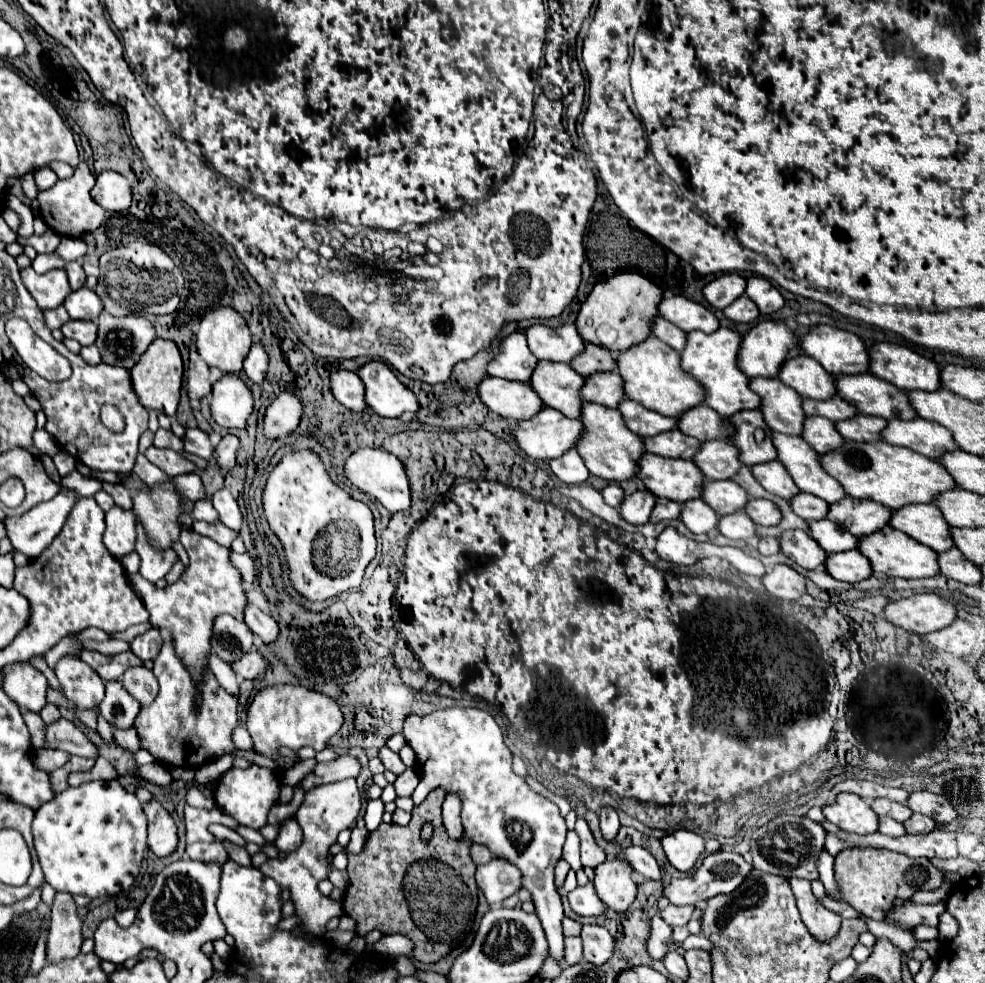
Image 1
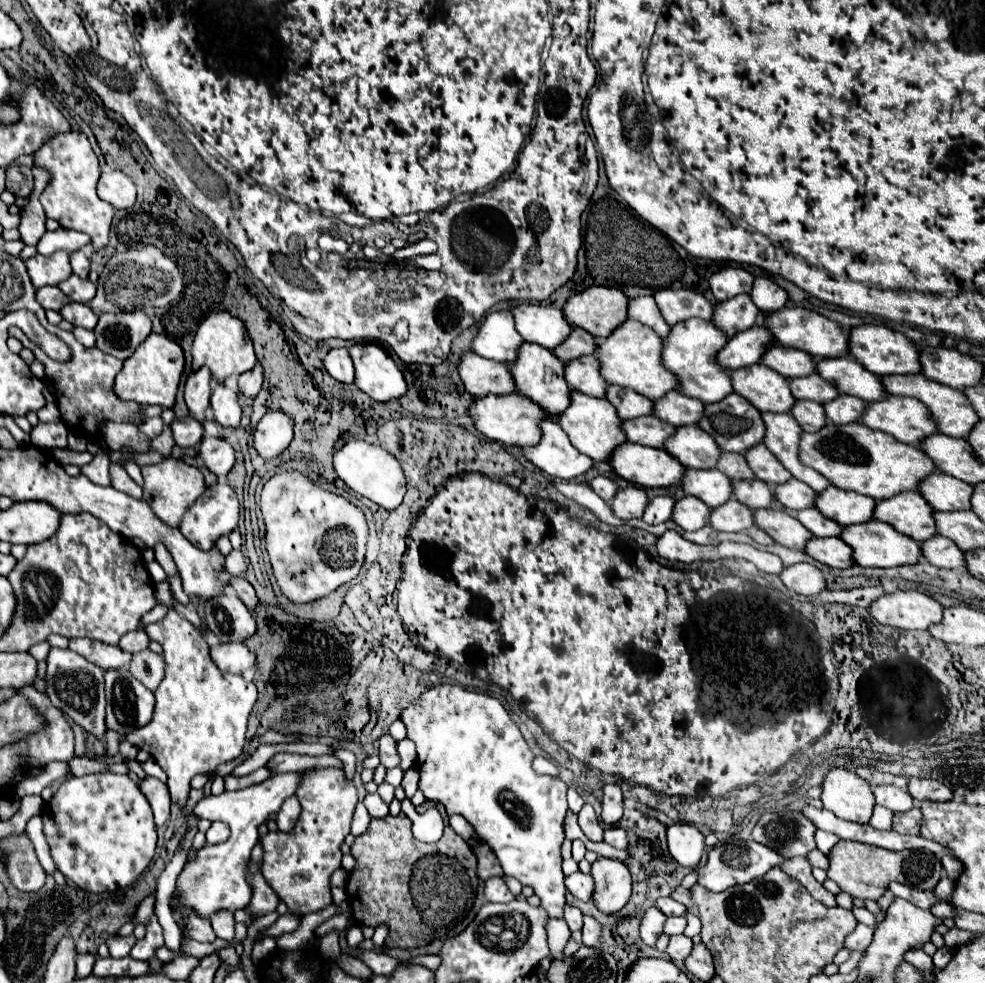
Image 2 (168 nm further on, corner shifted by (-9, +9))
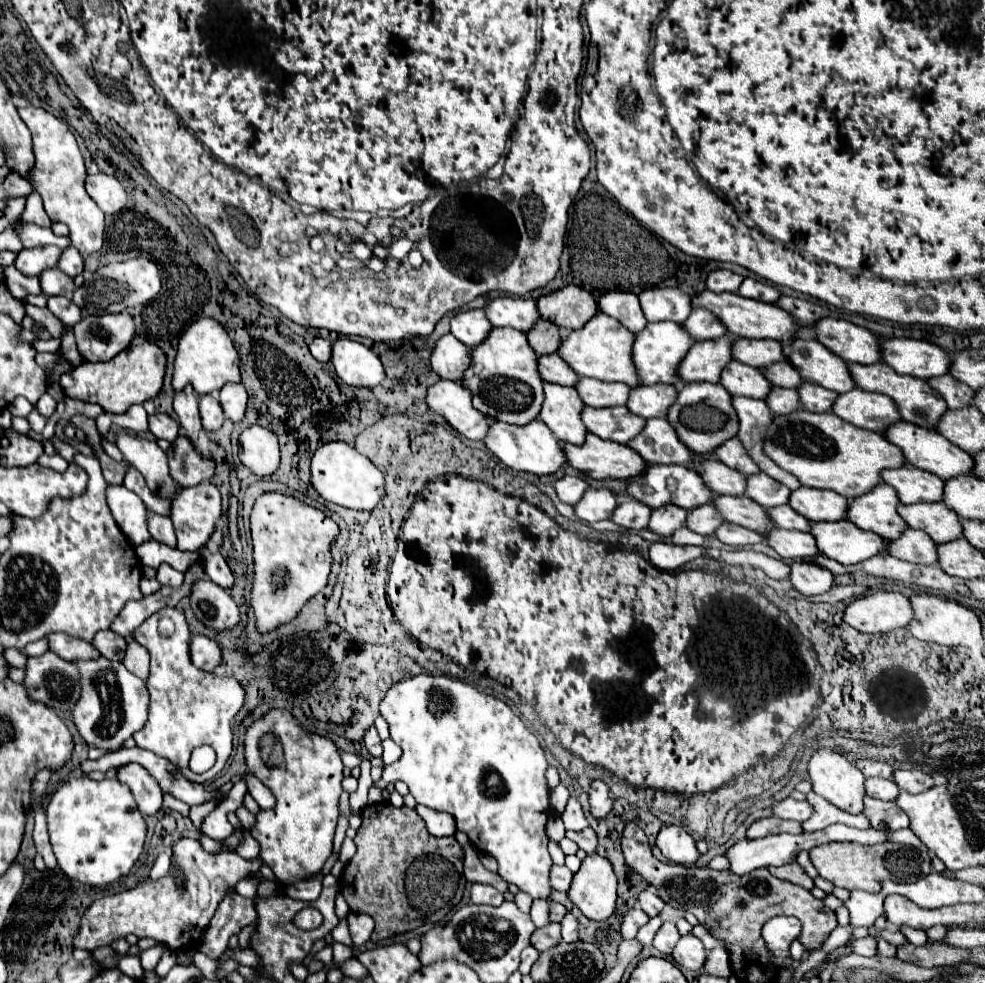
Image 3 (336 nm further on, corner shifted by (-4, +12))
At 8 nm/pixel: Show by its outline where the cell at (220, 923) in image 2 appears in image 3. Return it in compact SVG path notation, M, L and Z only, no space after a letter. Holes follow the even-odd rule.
M257 876L255 880L241 880L241 882L235 886L235 892L239 892L243 897L251 898L251 896L255 896L255 888L257 888L259 880L261 880L261 876Z

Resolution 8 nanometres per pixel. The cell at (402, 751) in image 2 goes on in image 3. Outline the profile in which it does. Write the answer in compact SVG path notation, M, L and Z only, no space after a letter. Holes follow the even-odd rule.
M387 738L387 740L383 740L383 764L387 766L387 764L393 764L393 762L397 762L401 758L401 748L391 740L391 738Z

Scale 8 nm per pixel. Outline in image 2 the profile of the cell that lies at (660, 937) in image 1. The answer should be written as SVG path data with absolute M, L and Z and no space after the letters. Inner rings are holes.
M650 907L650 909L644 913L642 923L640 923L640 939L642 939L646 945L654 947L656 939L658 939L660 933L662 933L664 921L666 921L664 913L662 913L658 907Z

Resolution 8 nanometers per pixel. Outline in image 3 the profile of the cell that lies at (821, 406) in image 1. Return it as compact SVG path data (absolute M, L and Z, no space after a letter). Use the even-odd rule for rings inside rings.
M787 360L779 362L779 364L773 364L771 368L765 368L763 374L773 382L773 386L799 388L803 384L803 378L799 376L799 372Z

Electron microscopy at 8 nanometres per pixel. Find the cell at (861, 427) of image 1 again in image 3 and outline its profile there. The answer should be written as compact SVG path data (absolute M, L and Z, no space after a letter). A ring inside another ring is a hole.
M805 382L803 386L797 388L799 396L801 396L801 404L803 408L807 408L809 412L831 412L833 410L833 402L837 400L837 392L831 392L823 386L817 386L813 382Z

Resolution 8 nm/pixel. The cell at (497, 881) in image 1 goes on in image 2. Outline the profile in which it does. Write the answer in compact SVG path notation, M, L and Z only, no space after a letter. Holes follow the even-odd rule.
M490 877L486 881L486 887L484 887L484 897L486 901L500 901L500 903L506 903L506 901L512 901L514 895L508 891L506 883L500 879L500 877Z

